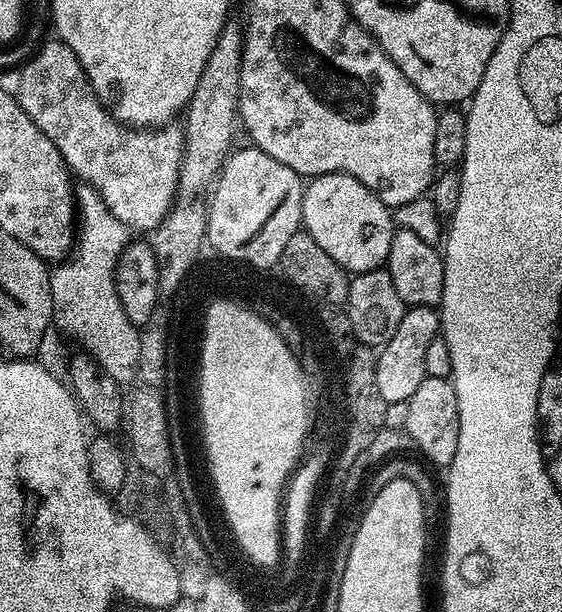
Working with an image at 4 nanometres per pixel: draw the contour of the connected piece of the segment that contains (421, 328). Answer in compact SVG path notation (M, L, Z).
M409 307L403 313L403 321L395 329L391 341L376 352L379 367L375 369L376 384L383 400L390 403L408 403L411 393L423 385L427 377L423 369L427 349L441 330L441 317L437 307Z

